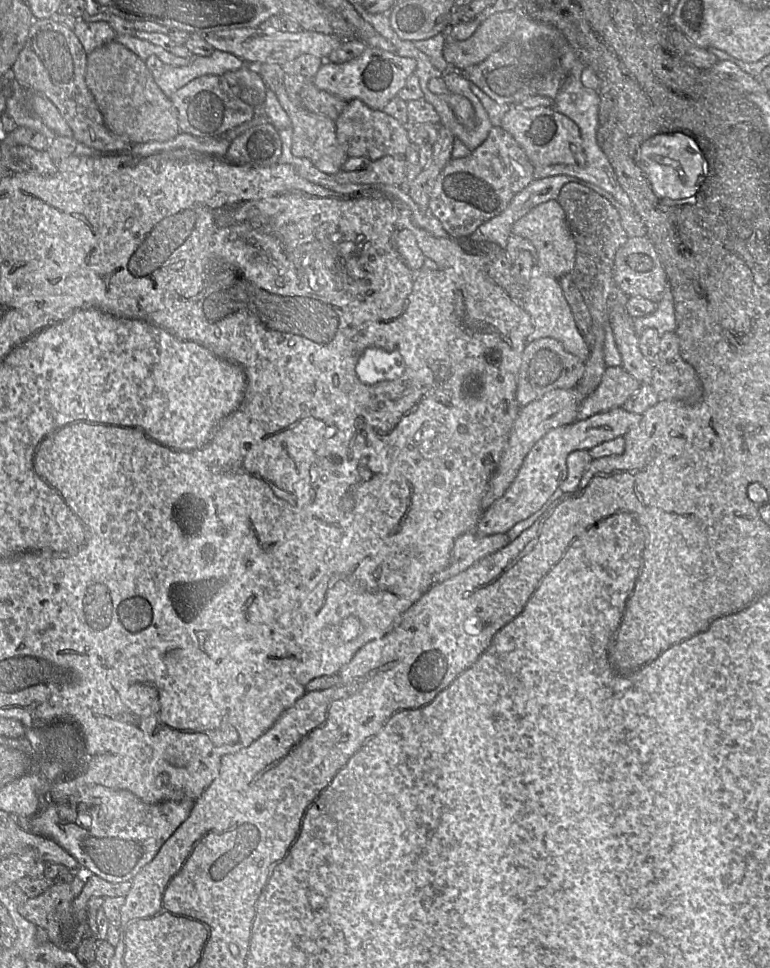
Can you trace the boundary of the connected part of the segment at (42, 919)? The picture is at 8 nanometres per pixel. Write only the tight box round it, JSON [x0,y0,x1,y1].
[18,875,88,951]

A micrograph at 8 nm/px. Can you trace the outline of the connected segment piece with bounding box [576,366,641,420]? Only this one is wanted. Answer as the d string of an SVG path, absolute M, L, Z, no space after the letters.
M622 366L606 367L598 387L579 406L576 420L621 407L640 387L641 383Z

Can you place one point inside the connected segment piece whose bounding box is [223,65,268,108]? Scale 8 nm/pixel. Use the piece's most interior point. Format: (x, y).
(248, 85)

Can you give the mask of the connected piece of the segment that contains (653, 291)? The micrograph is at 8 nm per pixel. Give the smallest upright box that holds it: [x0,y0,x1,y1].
[614,236,669,303]

